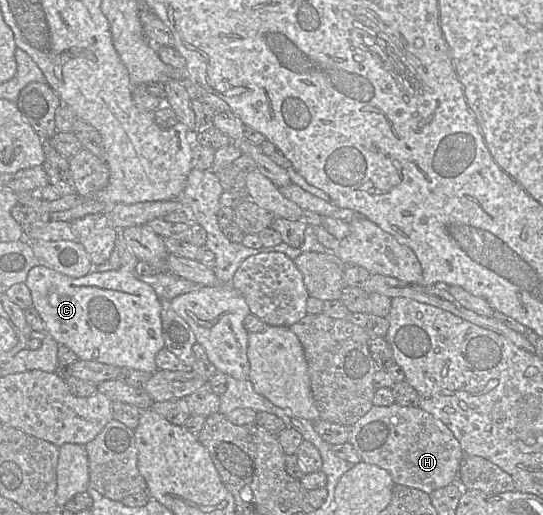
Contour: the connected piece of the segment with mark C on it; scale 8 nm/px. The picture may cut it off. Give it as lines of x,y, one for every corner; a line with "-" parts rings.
118,231
114,249
120,257
120,267
117,270
92,271
82,277
70,277
44,265
31,268
25,283
30,290
32,304
45,324
46,334
50,334
58,344
73,350
78,359
156,372
158,368
155,356
164,348
160,299
150,285
137,277
135,266
138,259
129,249
121,231

